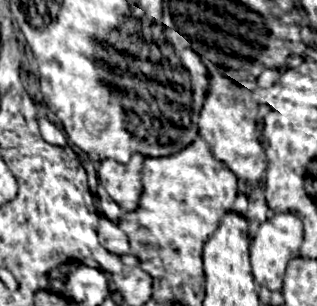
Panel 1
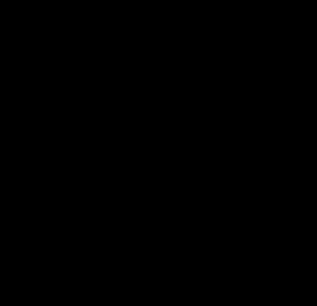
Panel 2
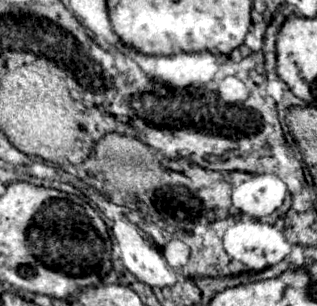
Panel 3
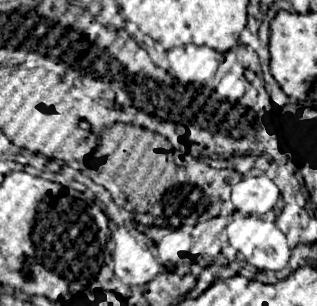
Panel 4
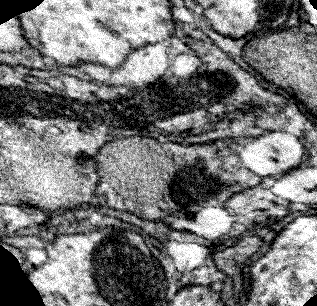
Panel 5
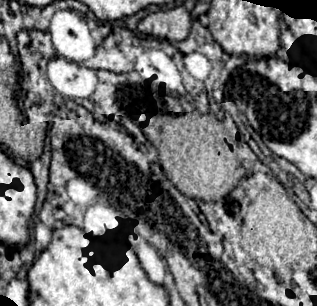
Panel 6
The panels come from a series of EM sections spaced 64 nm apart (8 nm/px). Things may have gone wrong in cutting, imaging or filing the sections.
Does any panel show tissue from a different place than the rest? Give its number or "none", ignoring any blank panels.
1

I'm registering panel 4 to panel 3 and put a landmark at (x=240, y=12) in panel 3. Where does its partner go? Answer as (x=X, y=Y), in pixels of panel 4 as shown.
(x=235, y=8)

